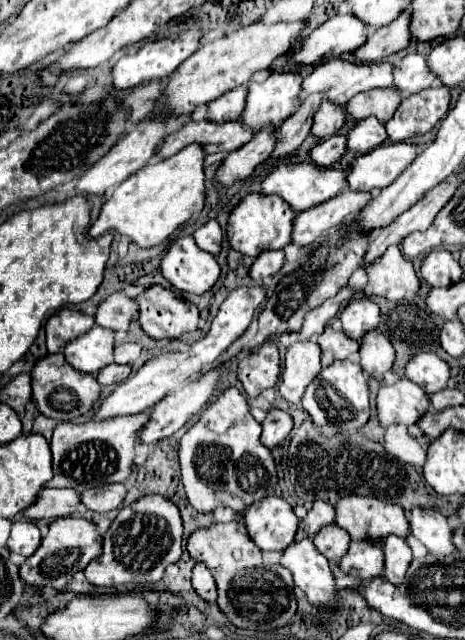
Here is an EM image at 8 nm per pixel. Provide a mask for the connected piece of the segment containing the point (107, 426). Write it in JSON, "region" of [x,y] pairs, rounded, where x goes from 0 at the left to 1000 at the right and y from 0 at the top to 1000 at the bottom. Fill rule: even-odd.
{"region":[[[314,644],[297,650],[254,650],[245,656],[219,659],[129,659],[108,688],[116,747],[99,756],[99,763],[155,763],[163,769],[181,769],[185,763],[206,763],[219,756],[267,753],[280,744],[284,719],[288,719],[288,675],[314,663]]]}

